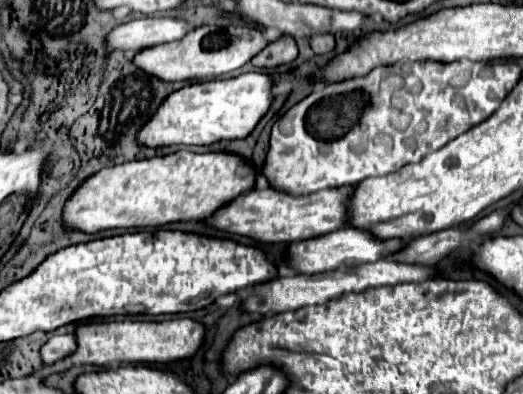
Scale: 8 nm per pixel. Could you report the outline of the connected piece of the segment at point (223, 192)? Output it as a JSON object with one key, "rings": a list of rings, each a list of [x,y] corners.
{"rings":[[[178,150],[168,156],[124,162],[86,178],[62,208],[66,228],[94,234],[106,228],[146,228],[168,222],[204,220],[244,190],[254,188],[254,168],[236,154],[194,154]]]}

